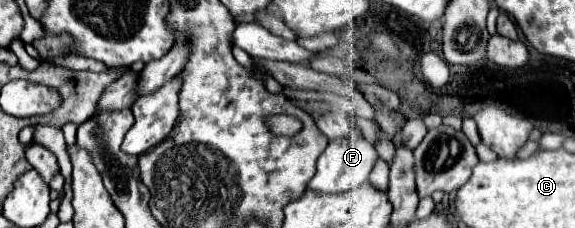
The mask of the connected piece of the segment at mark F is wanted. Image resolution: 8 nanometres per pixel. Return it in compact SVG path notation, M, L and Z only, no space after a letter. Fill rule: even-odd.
M351 135L341 139L331 139L327 149L317 159L317 173L309 181L309 187L321 193L341 193L345 189L353 189L355 185L361 185L367 181L375 161L377 161L375 147L365 139L365 135Z

